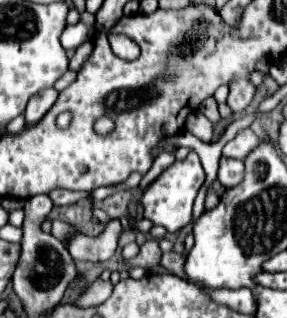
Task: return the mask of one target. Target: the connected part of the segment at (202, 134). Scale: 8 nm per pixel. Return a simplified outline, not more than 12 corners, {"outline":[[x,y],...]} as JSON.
{"outline":[[200,111],[189,115],[185,130],[212,142],[213,124]]}

